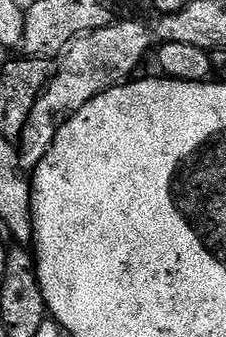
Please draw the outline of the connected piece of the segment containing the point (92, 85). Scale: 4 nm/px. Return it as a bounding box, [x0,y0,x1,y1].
[19,21,154,171]

